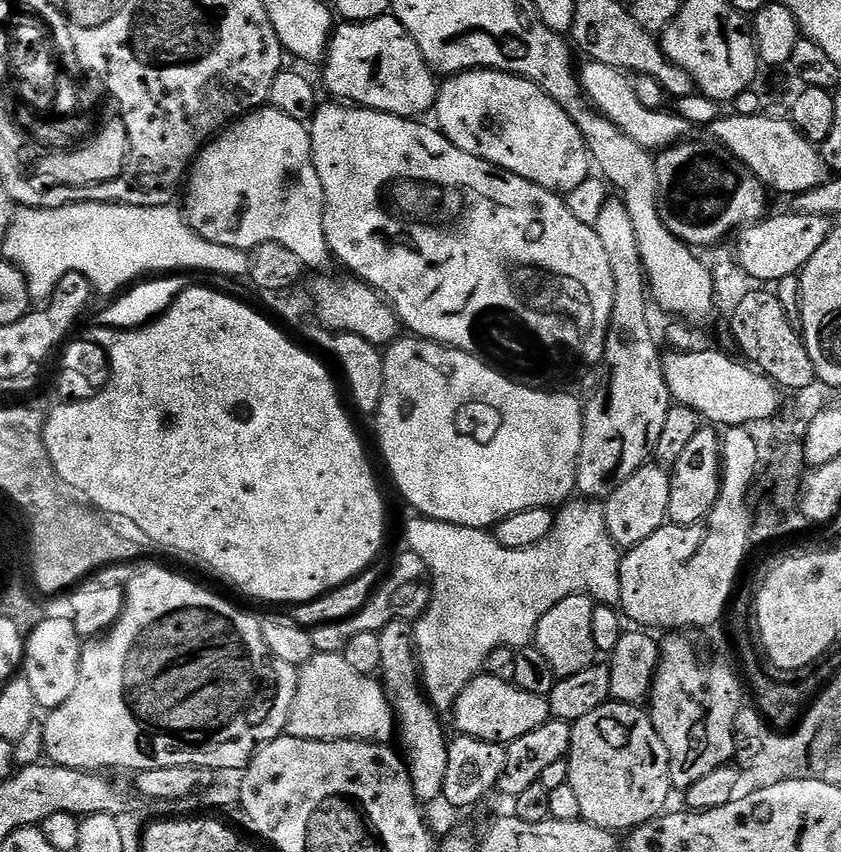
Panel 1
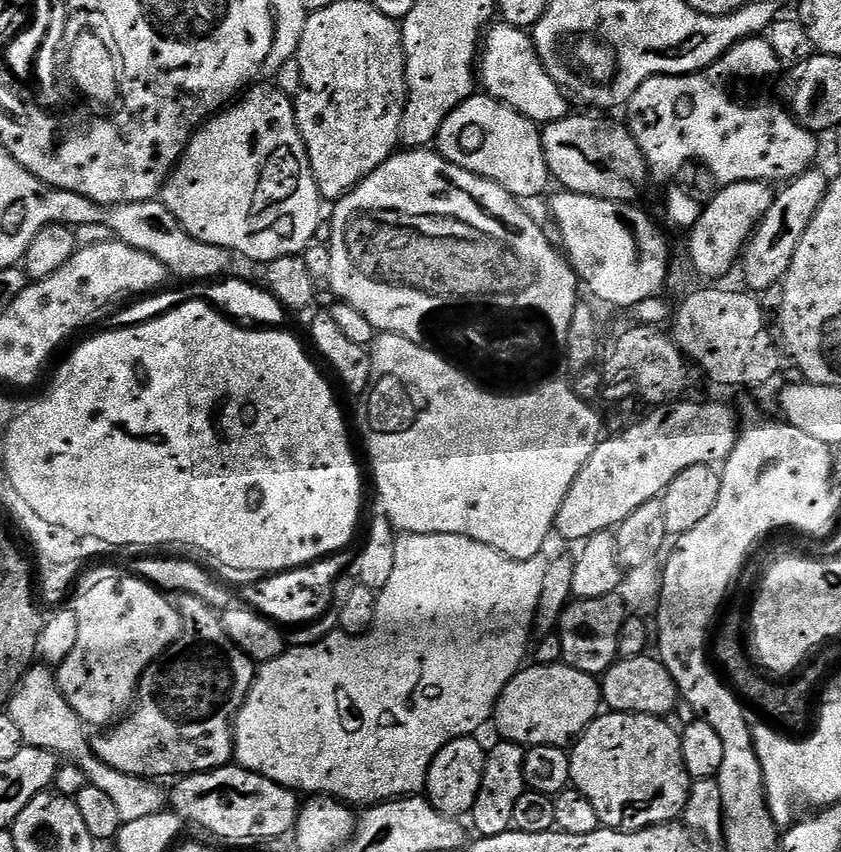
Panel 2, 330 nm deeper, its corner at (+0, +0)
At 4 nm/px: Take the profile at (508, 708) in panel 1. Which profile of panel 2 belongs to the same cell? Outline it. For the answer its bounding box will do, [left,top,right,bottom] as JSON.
[494,662,602,748]

